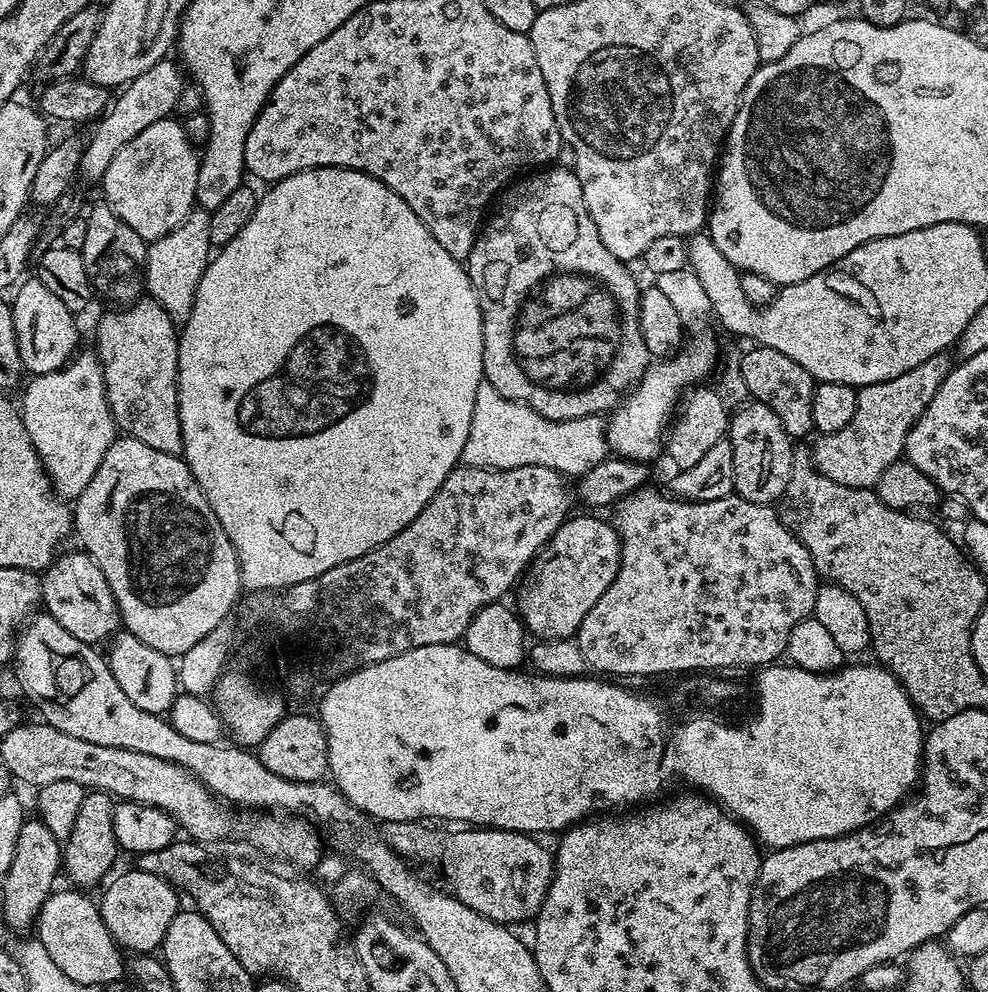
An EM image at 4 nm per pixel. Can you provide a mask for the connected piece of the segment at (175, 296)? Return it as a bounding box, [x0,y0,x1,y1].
[144,210,214,326]

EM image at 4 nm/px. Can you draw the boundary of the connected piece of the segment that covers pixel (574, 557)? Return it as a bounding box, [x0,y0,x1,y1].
[515,515,620,641]

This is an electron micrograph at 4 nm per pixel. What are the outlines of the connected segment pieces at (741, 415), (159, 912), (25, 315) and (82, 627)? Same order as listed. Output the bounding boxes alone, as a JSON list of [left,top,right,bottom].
[[727,402,793,505],[98,870,182,954],[10,279,80,376],[40,551,121,646]]

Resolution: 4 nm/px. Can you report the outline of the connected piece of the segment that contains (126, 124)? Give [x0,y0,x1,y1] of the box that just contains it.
[79,58,186,185]

